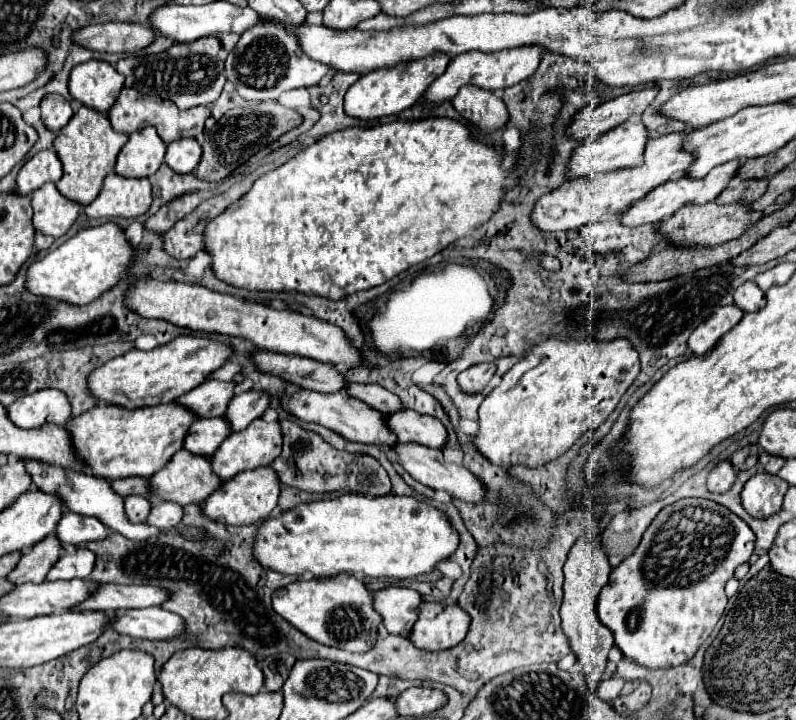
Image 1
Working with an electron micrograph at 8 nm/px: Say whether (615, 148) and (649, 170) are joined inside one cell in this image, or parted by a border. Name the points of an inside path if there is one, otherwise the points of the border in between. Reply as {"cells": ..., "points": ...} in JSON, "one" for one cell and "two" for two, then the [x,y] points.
{"cells":"two","points":[[569,179],[595,177],[597,174],[641,165],[644,162],[644,151],[647,142],[650,139]]}

